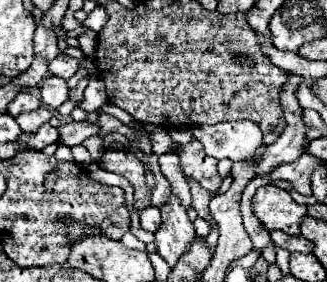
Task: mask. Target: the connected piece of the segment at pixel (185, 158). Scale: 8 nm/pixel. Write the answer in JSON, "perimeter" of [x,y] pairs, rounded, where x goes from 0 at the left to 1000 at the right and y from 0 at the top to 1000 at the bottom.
{"perimeter":[[[584,493],[566,514],[541,514],[541,550],[547,550],[547,592],[572,635],[602,642],[633,677],[670,670],[682,635],[657,599],[664,571],[651,557],[633,557],[633,543],[621,543],[621,514],[609,514],[609,500]]]}

